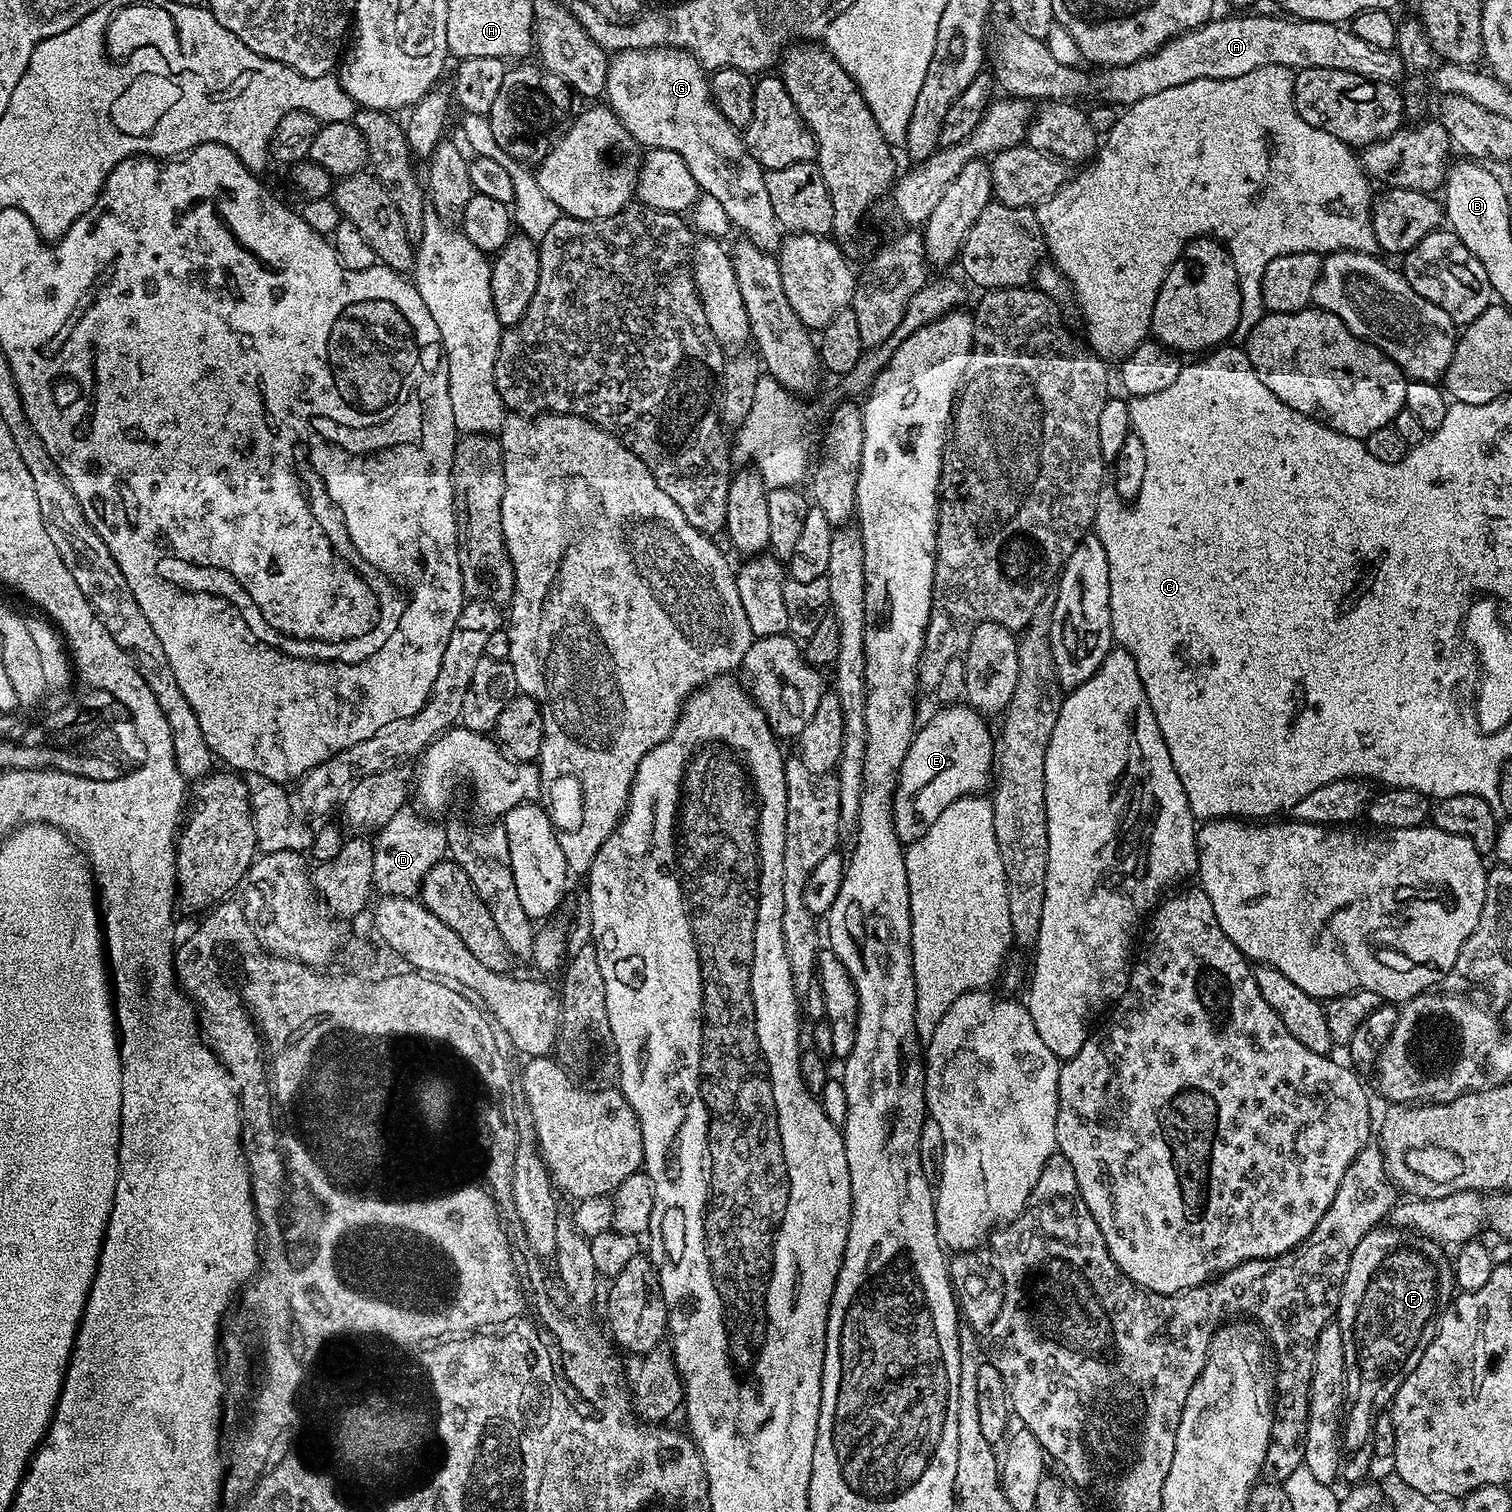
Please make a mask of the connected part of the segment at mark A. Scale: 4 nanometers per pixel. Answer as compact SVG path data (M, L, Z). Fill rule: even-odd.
M1232 14L1229 20L1213 19L1199 28L1191 28L1168 40L1163 46L1148 56L1143 56L1133 64L1123 64L1117 68L1101 71L1100 92L1112 104L1127 106L1146 98L1150 94L1158 94L1158 90L1170 90L1170 86L1182 86L1182 82L1194 82L1198 78L1225 80L1226 78L1242 78L1242 74L1250 74L1250 70L1258 70L1262 66L1277 64L1293 70L1302 68L1325 68L1326 70L1346 70L1350 74L1358 74L1367 80L1375 80L1377 84L1396 84L1406 75L1402 58L1391 48L1370 46L1370 42L1362 42L1347 27L1340 24L1327 24L1317 20L1297 20L1280 16L1248 16L1252 14Z

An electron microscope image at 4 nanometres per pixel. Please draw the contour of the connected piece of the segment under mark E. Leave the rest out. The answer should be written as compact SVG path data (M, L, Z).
M953 702L947 706L937 707L937 712L928 721L917 727L916 734L912 738L912 745L906 754L906 758L900 767L896 793L892 803L894 814L894 830L898 834L901 844L907 846L913 844L930 826L934 826L938 814L963 796L980 794L984 787L991 785L994 780L994 732L988 729L988 724L983 715L975 708L964 702Z

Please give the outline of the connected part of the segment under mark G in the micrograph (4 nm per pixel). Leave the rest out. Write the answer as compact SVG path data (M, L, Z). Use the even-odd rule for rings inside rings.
M665 46L663 48L627 48L624 52L617 52L609 59L608 77L606 78L606 104L611 108L612 112L622 122L622 126L626 126L626 130L636 139L637 144L645 149L657 148L658 150L674 150L674 154L678 154L678 158L682 158L682 162L686 162L690 174L694 174L694 182L699 186L701 193L708 193L714 198L718 198L722 202L722 207L729 215L729 222L733 229L741 228L743 235L750 243L761 248L763 252L769 254L779 253L780 242L782 239L782 229L778 218L774 218L774 206L770 206L770 194L766 194L766 182L764 181L765 169L761 168L760 163L748 152L747 146L744 144L744 137L741 129L734 128L730 122L726 122L726 118L718 110L718 106L712 100L712 86L710 83L709 73L697 62L691 54L684 51L683 48L673 48Z

